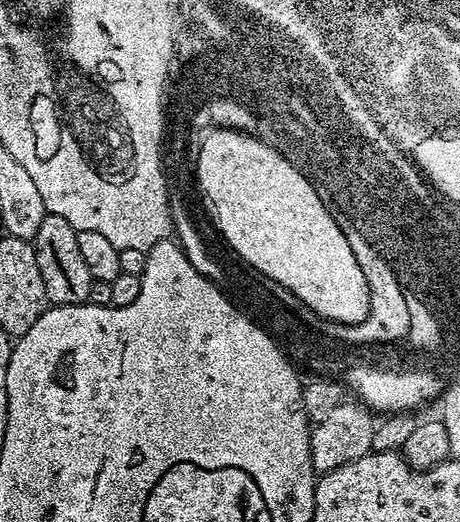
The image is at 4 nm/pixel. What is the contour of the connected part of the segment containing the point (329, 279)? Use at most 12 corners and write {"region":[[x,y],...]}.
{"region":[[206,139],[233,252],[322,319],[370,292],[311,180],[262,139]]}

